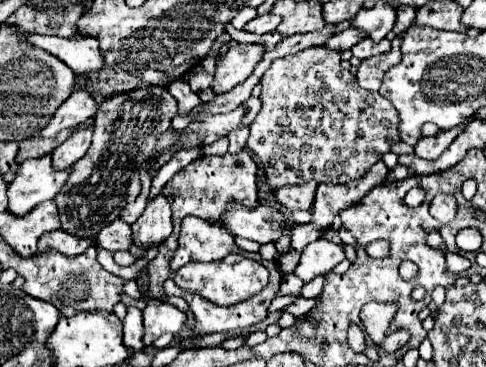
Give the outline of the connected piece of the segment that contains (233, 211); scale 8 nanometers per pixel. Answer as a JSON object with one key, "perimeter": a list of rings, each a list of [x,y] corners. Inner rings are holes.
{"perimeter":[[[229,205],[217,223],[233,235],[263,245],[269,241],[277,241],[281,237],[285,221],[293,223],[289,215],[283,215],[269,205],[257,205],[255,209],[245,209],[243,205]]]}

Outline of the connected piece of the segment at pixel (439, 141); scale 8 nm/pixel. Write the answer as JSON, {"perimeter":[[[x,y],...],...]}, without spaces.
{"perimeter":[[[459,125],[449,131],[439,131],[435,137],[421,137],[419,143],[415,145],[415,155],[421,159],[437,159],[463,129],[465,125]]]}

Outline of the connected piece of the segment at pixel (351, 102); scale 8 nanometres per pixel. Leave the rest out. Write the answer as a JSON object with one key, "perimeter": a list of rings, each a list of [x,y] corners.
{"perimeter":[[[325,45],[321,47],[307,47],[295,55],[287,55],[287,57],[281,57],[281,59],[275,59],[271,63],[271,67],[265,71],[263,79],[261,79],[261,85],[263,85],[263,91],[261,91],[261,111],[259,115],[255,117],[255,121],[251,123],[251,135],[247,139],[247,149],[253,151],[261,163],[263,163],[263,169],[265,169],[265,175],[267,175],[267,185],[271,189],[277,189],[281,185],[299,185],[299,183],[307,183],[311,179],[315,179],[317,183],[349,183],[349,181],[355,181],[355,179],[361,179],[369,169],[371,165],[375,165],[385,153],[391,151],[391,147],[395,143],[401,141],[399,137],[399,113],[397,109],[391,105],[391,101],[387,101],[383,95],[379,95],[377,91],[363,91],[355,77],[351,75],[351,71],[343,71],[341,69],[341,53],[339,51],[333,51]]]}

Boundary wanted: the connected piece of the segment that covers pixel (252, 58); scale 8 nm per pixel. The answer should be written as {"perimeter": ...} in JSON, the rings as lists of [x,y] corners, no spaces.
{"perimeter":[[[259,43],[231,47],[225,53],[225,57],[217,63],[213,91],[225,93],[231,91],[235,85],[243,83],[253,73],[253,69],[257,67],[257,63],[263,59],[265,53],[267,53],[265,45]]]}

